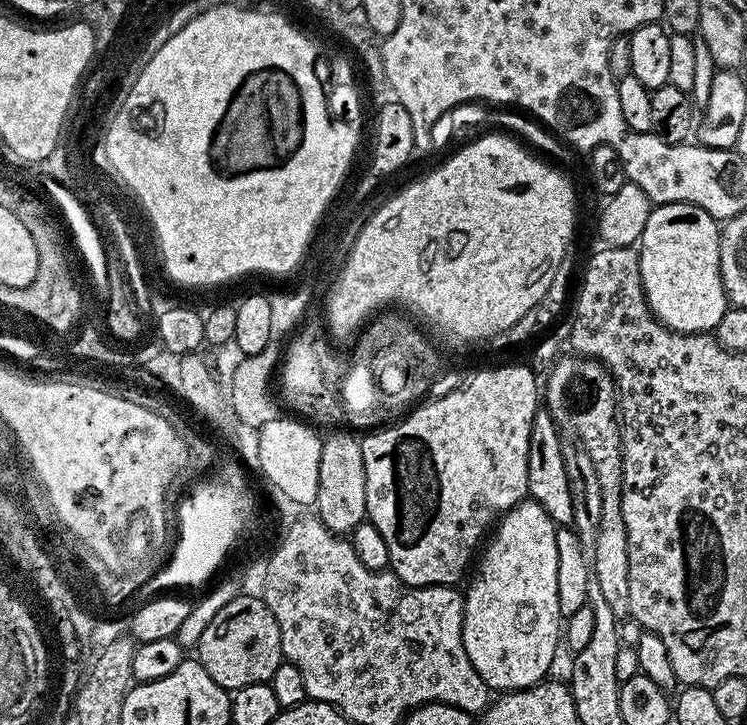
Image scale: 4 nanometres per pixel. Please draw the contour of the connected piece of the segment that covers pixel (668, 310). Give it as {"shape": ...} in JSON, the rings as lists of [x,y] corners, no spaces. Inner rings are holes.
{"shape":[[[657,204],[638,241],[640,277],[650,310],[676,332],[711,333],[730,306],[720,277],[721,225],[693,204]]]}

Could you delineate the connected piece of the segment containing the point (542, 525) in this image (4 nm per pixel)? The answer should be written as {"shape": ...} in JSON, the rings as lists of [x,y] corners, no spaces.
{"shape":[[[525,498],[520,504],[515,504],[511,510],[505,512],[499,521],[498,527],[491,533],[482,555],[479,557],[480,569],[476,572],[476,577],[472,580],[472,585],[466,588],[464,598],[464,621],[462,622],[462,642],[466,646],[466,658],[478,670],[478,674],[484,679],[489,689],[505,692],[519,692],[522,688],[533,688],[535,684],[541,683],[549,675],[552,663],[556,660],[556,647],[562,644],[562,617],[558,610],[558,542],[556,541],[556,523],[538,506],[536,501],[531,498]]]}

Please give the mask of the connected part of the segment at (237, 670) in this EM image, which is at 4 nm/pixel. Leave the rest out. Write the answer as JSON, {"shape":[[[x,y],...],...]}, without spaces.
{"shape":[[[239,594],[211,619],[195,646],[194,656],[206,674],[210,674],[210,678],[225,690],[267,684],[284,660],[278,622],[274,622],[274,614],[270,614],[259,595]]]}

